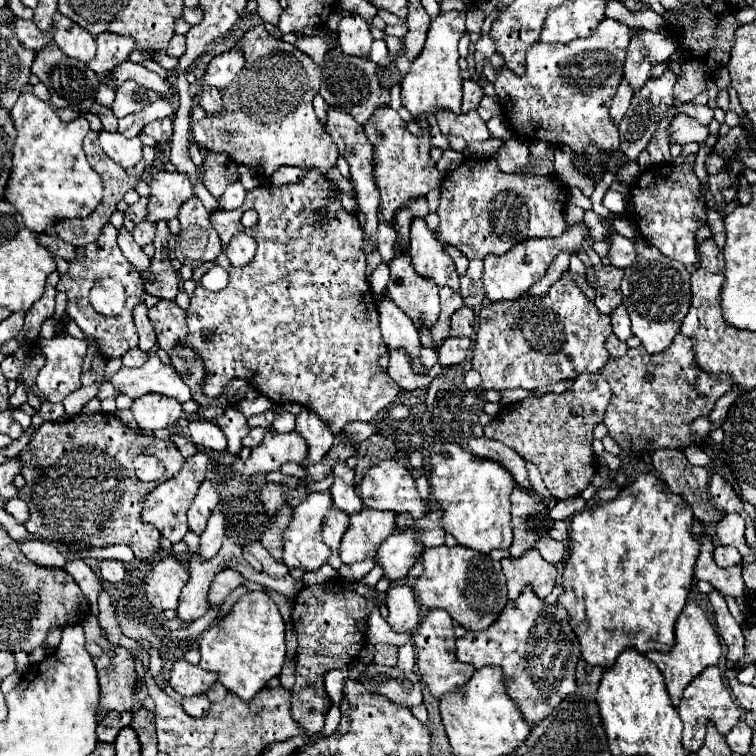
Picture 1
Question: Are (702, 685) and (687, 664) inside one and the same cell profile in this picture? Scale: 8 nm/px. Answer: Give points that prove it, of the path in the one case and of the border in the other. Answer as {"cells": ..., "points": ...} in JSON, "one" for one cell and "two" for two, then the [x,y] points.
{"cells":"two","points":[[676,707],[680,704],[687,684],[701,674],[705,668],[717,665]]}

